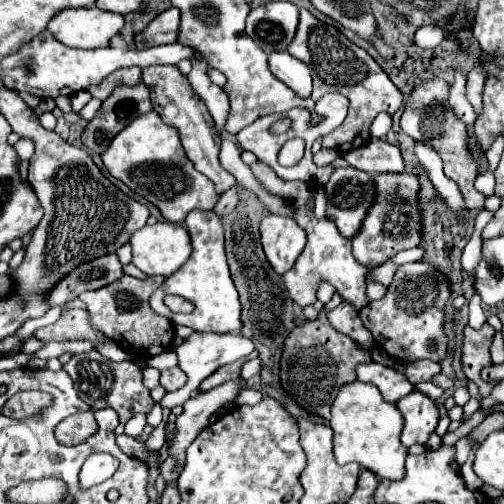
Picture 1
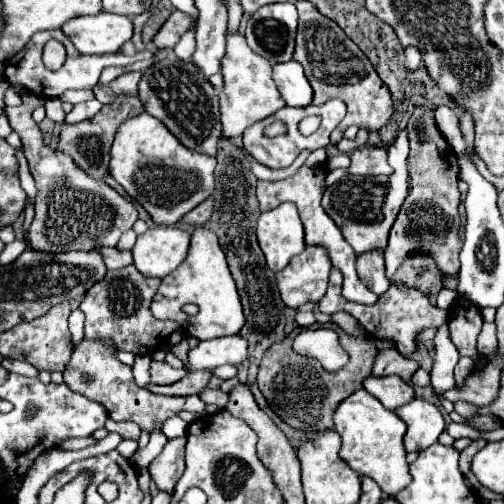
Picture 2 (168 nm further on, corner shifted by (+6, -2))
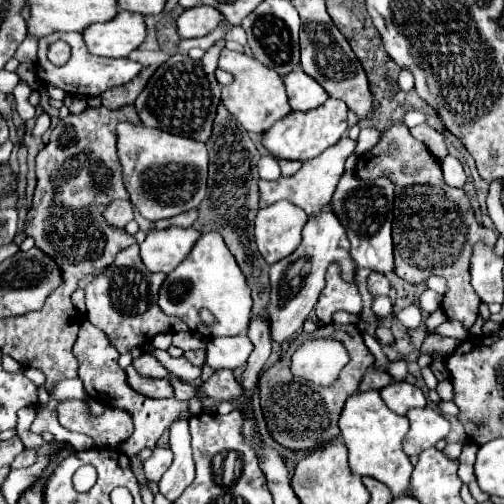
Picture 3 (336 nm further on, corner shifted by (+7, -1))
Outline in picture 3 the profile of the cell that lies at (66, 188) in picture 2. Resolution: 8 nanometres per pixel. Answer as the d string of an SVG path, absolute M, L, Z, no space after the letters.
M111 201L103 211L103 217L111 227L123 229L129 221L133 221L133 207L129 201Z

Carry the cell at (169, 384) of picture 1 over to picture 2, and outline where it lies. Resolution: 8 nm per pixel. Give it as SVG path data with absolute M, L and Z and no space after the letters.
M152 360L150 364L150 382L152 384L172 384L186 376L186 368L172 368L166 362Z

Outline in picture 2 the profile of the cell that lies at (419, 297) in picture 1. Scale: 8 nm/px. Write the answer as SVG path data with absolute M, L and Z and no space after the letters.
M332 268L329 276L329 285L322 302L318 302L320 312L324 314L334 314L334 312L348 312L350 316L354 316L370 336L384 340L384 338L392 338L396 342L396 350L402 356L408 356L410 352L416 350L416 334L424 328L432 328L432 326L442 326L448 318L446 310L438 310L436 306L432 306L428 302L428 298L412 288L406 288L402 282L392 282L392 286L386 290L386 294L380 296L380 300L374 306L362 306L362 304L354 304L354 302L346 302L346 298L342 298L342 274L340 270Z

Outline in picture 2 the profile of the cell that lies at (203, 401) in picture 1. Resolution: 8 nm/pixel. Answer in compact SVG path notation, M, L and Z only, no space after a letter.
M174 438L168 440L168 444L164 446L164 450L160 452L160 456L150 464L150 476L156 482L158 490L164 492L172 492L178 478L184 472L184 446L186 446L186 438Z

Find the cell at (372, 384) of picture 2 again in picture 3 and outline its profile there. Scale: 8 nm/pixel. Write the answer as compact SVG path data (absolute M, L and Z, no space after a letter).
M393 381L387 387L383 387L379 391L379 395L385 401L385 405L397 415L405 415L413 407L427 405L423 391L417 385L411 385L407 381Z

